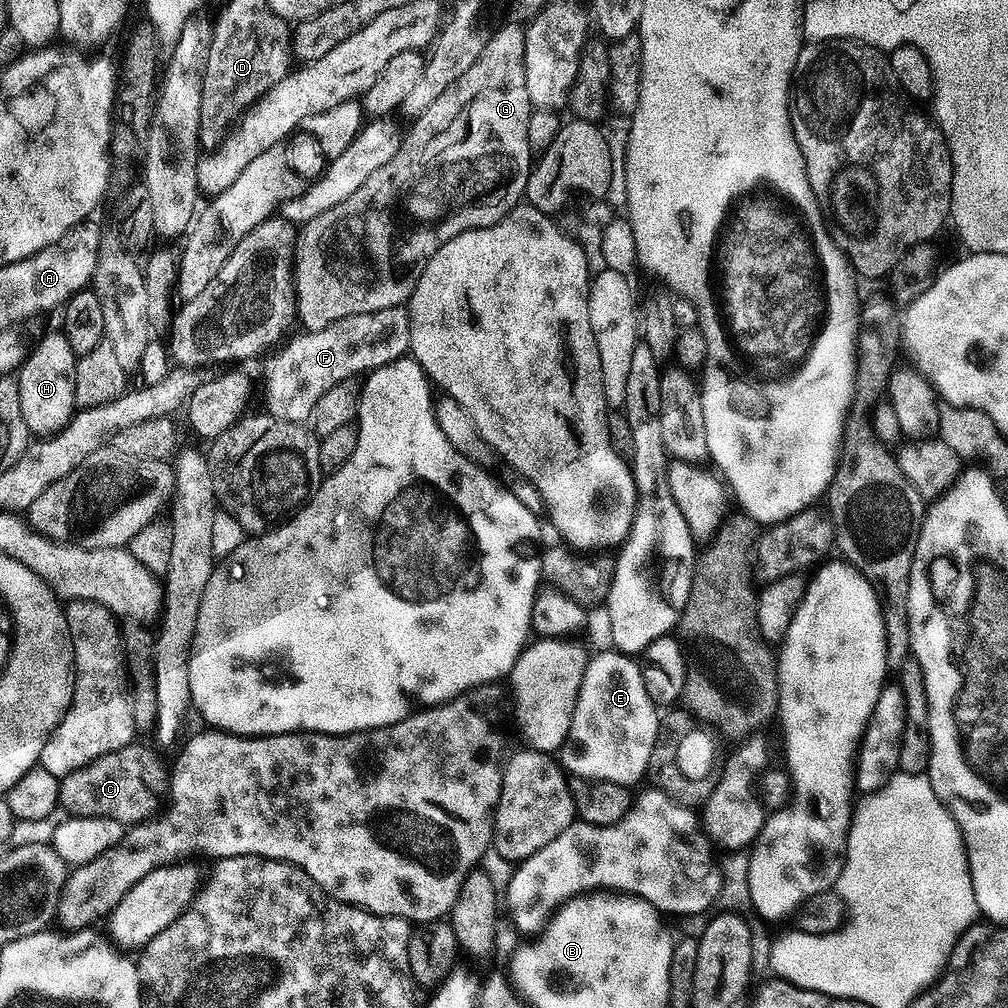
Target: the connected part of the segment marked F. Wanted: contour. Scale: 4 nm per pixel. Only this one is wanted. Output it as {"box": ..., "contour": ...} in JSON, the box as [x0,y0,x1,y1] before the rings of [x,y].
{"box":[263,306,410,421],"contour":[[[404,306],[374,310],[370,314],[350,314],[350,318],[338,318],[338,322],[326,326],[326,330],[304,330],[299,334],[301,336],[294,337],[263,361],[268,378],[267,415],[283,420],[311,421],[314,402],[318,402],[330,386],[386,366],[407,357],[410,352],[410,318]]]}

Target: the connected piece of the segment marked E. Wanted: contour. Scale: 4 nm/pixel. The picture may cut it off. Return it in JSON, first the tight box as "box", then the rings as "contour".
{"box":[558,648,660,788],"contour":[[[606,648],[589,657],[582,686],[579,687],[578,702],[575,703],[574,714],[571,715],[570,730],[566,742],[560,748],[558,760],[561,767],[577,779],[614,782],[628,788],[647,775],[659,728],[660,712],[646,691],[643,667],[635,657]]]}

